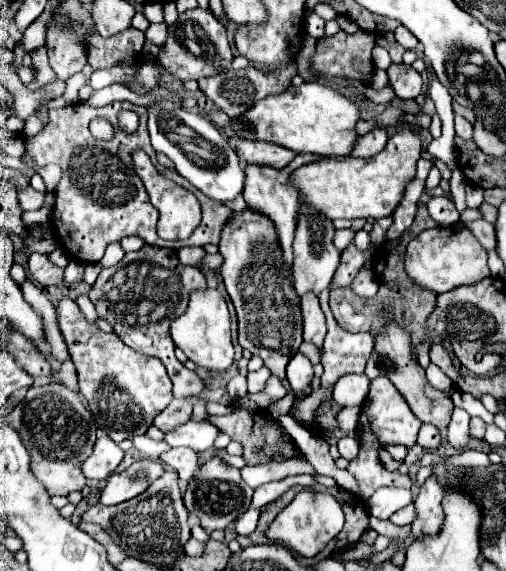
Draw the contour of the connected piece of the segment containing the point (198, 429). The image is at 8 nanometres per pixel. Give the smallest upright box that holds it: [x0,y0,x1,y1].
[164,420,218,452]

